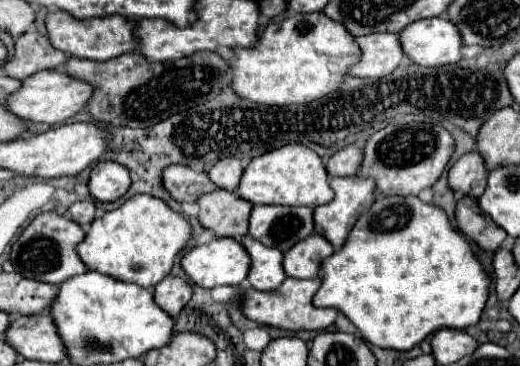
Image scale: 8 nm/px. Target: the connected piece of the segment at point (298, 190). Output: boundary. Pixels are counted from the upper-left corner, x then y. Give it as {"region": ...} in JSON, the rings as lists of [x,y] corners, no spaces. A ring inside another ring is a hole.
{"region":[[[288,144],[266,152],[244,168],[240,186],[236,194],[252,204],[280,204],[280,206],[320,206],[332,200],[332,188],[328,186],[328,174],[320,156],[302,146],[302,144]]]}

